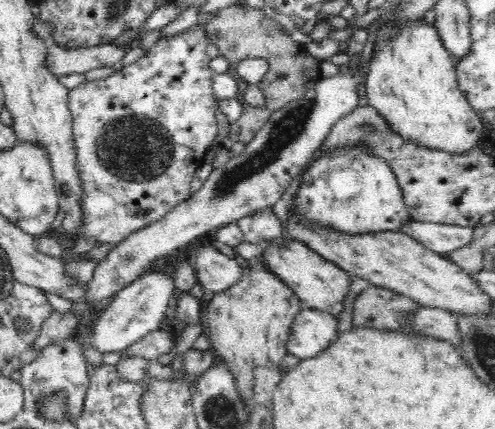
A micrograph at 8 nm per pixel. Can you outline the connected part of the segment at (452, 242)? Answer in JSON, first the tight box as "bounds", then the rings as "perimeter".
{"bounds":[399,218,473,255],"perimeter":[[[412,218],[406,219],[399,229],[424,248],[442,255],[465,245],[473,233],[472,227],[469,226],[440,224]]]}

